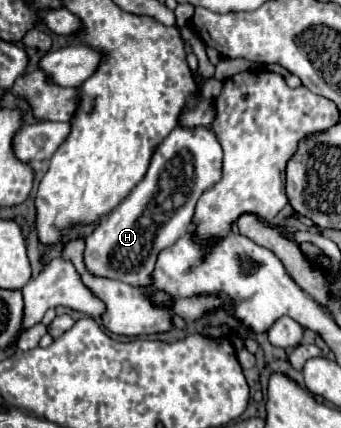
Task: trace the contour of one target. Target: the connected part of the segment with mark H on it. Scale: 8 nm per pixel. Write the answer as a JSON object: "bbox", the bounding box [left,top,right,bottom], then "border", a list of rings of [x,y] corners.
{"bbox":[83,127,223,287],"border":[[[175,127],[157,147],[145,179],[85,237],[83,265],[95,277],[151,287],[157,255],[171,247],[193,219],[197,199],[221,179],[223,151],[213,131],[205,127]]]}

